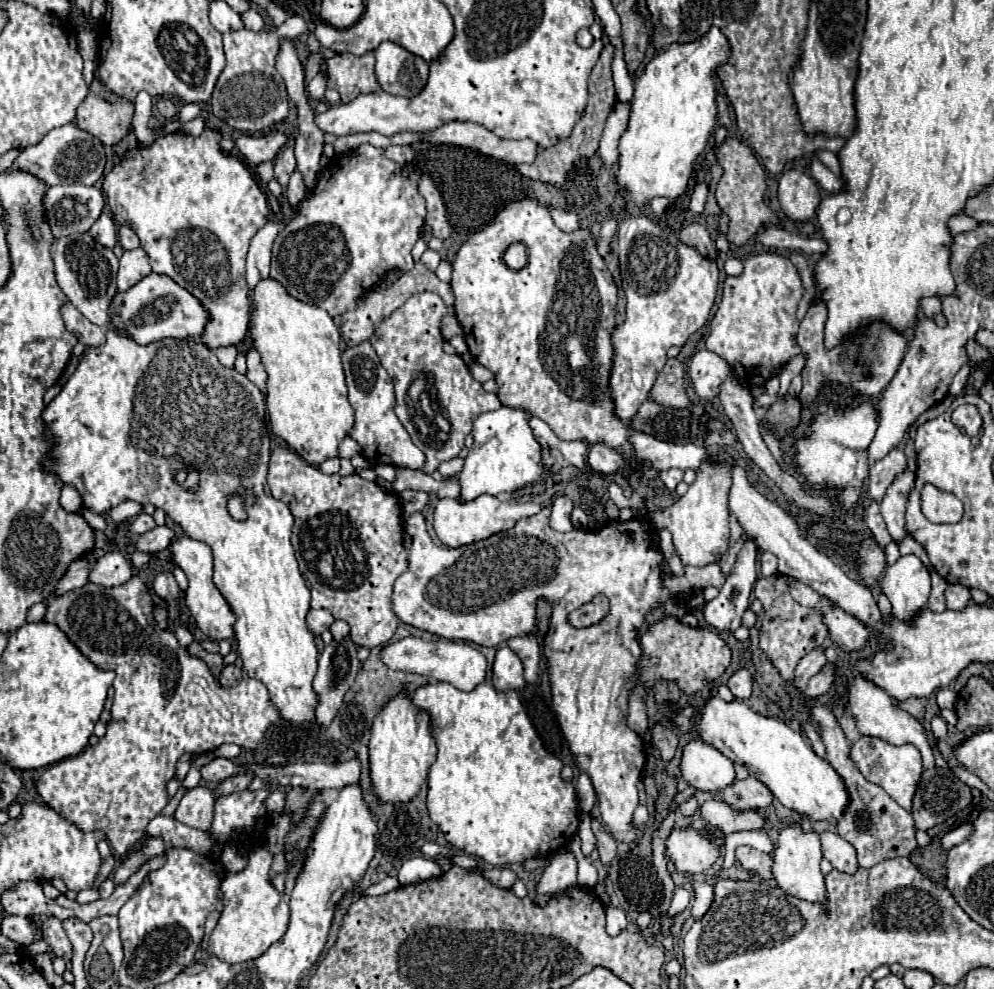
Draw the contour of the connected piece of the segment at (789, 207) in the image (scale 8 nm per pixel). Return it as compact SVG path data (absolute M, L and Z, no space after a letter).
M790 169L780 177L778 199L782 213L790 221L794 223L810 221L818 209L820 197L822 197L820 187L810 175L798 169Z

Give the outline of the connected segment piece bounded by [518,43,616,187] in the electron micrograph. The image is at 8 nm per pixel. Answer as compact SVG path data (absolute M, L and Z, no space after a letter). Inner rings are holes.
M608 43L608 45L604 45L598 63L596 63L594 69L592 69L590 83L588 83L590 99L588 99L584 117L582 117L582 119L576 123L576 127L574 127L574 133L572 133L568 139L564 139L562 143L558 143L558 145L554 145L554 147L542 149L532 163L522 163L518 169L520 169L520 173L522 173L524 177L538 179L538 181L550 183L550 185L554 185L554 187L562 187L562 185L566 183L570 171L576 171L582 163L586 163L590 157L596 155L598 143L600 143L600 137L602 137L604 123L606 123L608 115L612 113L612 109L614 109L614 105L616 105L616 91L614 91L612 69L610 69L612 59L614 59L614 47Z

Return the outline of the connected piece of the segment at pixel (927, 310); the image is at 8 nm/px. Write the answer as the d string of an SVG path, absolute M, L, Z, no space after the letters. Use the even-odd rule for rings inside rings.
M922 297L920 299L920 309L924 311L926 317L934 317L934 313L942 311L942 303L938 297Z

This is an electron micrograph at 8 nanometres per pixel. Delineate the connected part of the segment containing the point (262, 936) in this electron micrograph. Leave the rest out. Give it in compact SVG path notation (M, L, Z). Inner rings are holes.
M256 847L248 855L248 865L238 875L226 875L222 883L222 893L226 907L210 935L208 949L212 955L226 963L244 963L260 957L272 943L276 943L288 927L290 911L282 895L274 889L270 881L272 853L264 847Z

